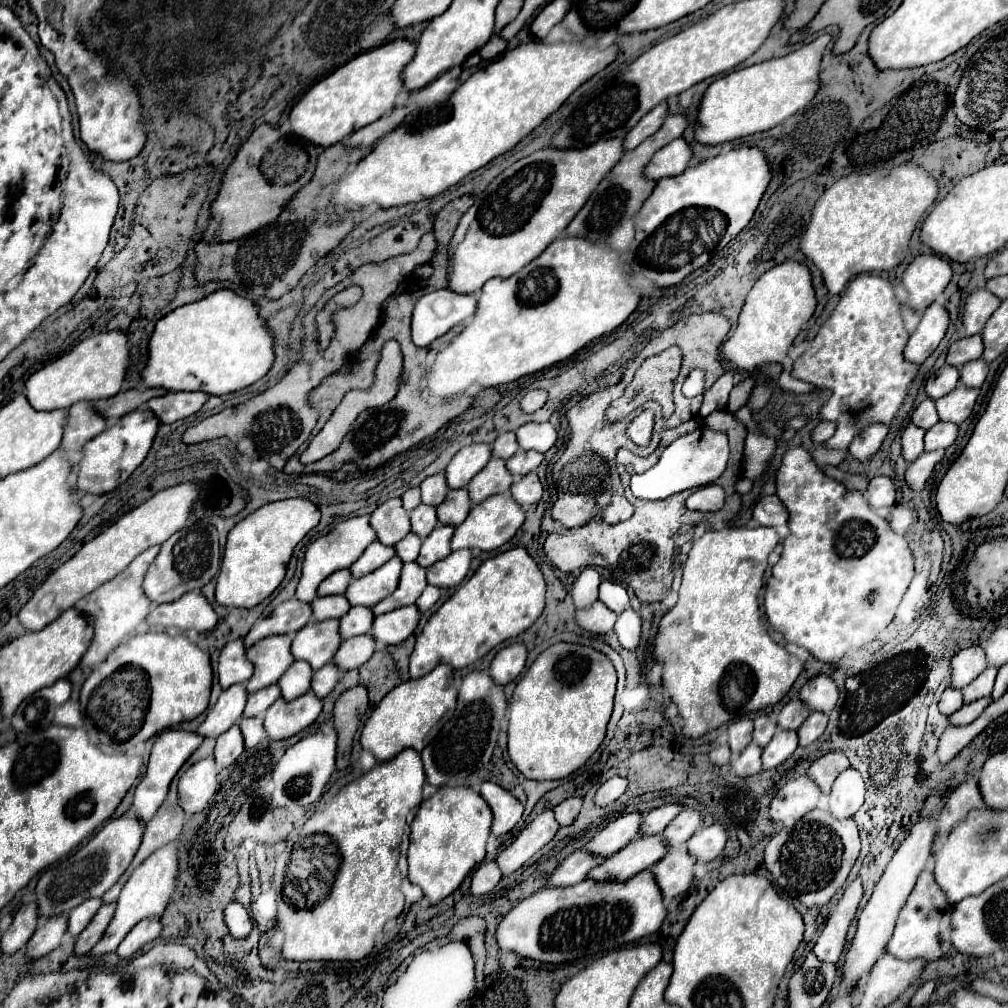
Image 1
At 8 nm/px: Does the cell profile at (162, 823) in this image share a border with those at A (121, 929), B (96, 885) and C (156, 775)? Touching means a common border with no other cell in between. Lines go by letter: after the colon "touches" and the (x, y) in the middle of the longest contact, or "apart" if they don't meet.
A: touches (141, 863)
B: touches (131, 860)
C: touches (163, 800)

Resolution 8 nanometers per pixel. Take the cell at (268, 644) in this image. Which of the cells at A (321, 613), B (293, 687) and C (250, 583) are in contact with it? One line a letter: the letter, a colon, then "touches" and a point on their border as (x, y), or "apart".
A: apart
B: touches (285, 671)
C: apart

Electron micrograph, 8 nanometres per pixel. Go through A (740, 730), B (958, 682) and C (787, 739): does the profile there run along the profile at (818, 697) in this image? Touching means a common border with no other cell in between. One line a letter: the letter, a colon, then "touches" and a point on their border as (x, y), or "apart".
A: apart
B: apart
C: apart

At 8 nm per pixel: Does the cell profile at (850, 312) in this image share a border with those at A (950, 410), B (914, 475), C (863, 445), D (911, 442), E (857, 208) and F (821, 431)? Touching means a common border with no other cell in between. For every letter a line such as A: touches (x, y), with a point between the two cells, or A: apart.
A: apart
B: apart
C: touches (861, 430)
D: apart
E: touches (859, 274)
F: touches (834, 431)

